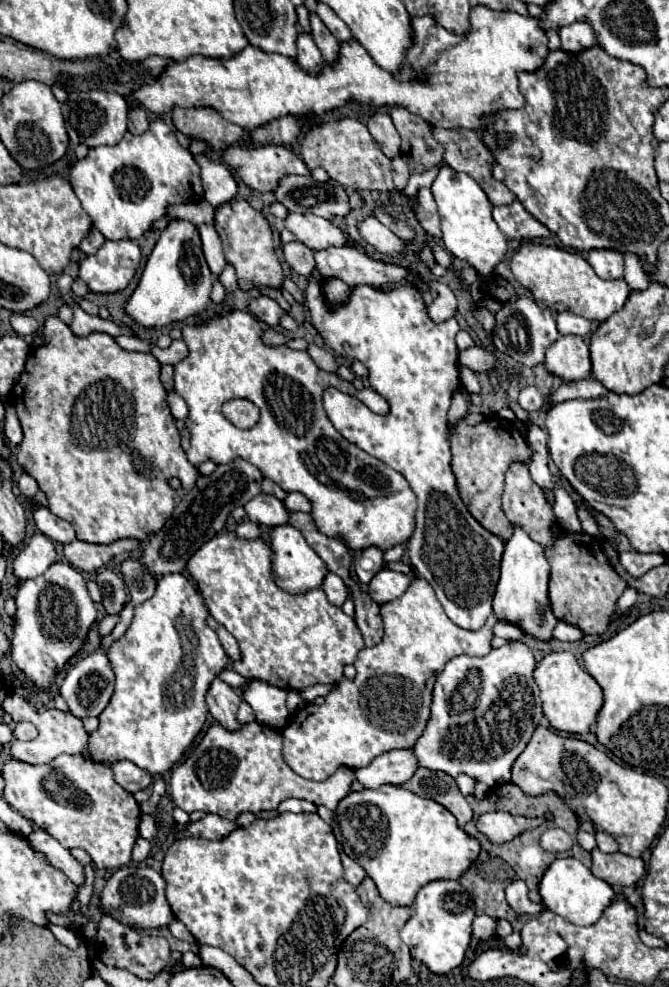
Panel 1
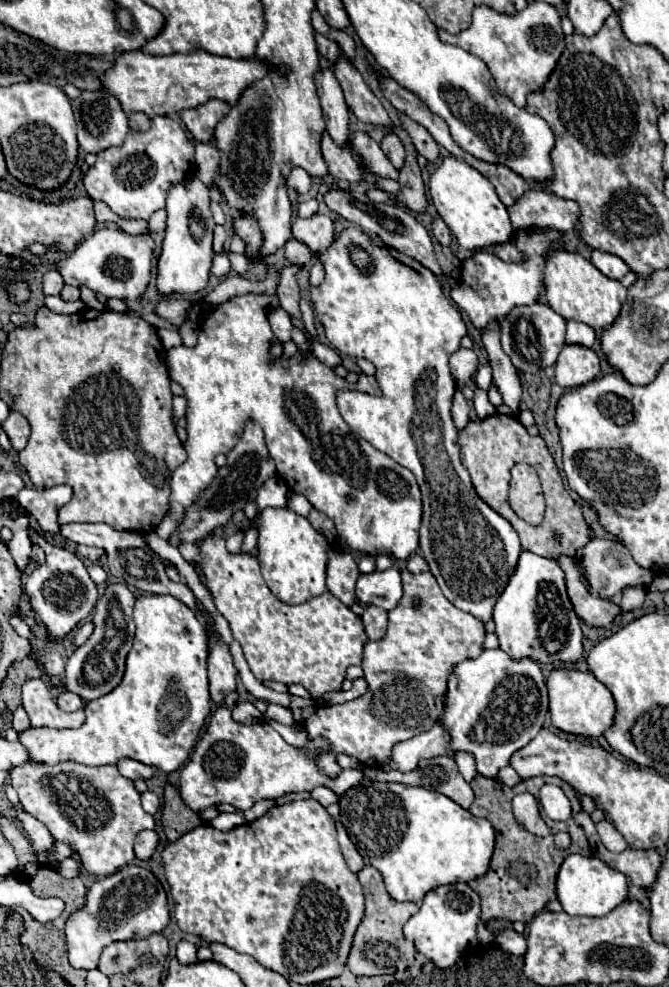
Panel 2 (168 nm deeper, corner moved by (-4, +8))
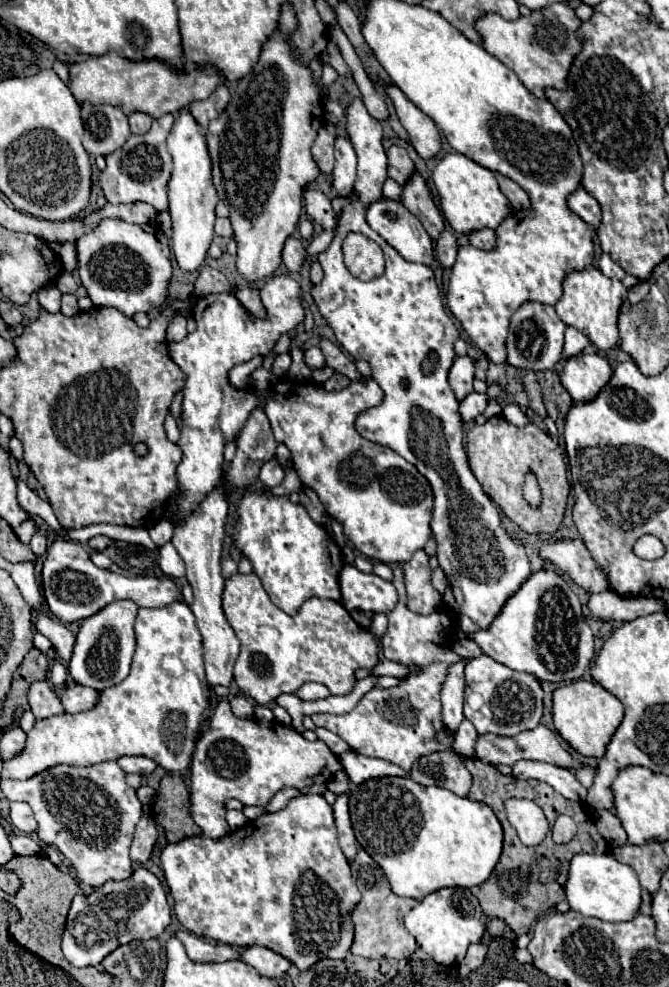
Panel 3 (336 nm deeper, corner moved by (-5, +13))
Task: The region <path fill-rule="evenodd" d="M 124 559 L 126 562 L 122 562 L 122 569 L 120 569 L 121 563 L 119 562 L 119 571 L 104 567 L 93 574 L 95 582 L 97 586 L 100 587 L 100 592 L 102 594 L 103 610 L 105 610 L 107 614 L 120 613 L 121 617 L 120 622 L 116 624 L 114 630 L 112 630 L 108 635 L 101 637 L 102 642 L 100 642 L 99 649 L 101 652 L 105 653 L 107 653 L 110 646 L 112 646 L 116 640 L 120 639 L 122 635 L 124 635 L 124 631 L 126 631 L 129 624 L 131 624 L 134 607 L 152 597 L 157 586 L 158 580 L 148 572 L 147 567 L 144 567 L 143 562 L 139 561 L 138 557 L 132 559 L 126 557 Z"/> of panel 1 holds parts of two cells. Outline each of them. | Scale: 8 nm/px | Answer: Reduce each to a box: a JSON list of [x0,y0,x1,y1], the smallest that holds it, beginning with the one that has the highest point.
[[99,557,158,653],[93,567,128,614]]

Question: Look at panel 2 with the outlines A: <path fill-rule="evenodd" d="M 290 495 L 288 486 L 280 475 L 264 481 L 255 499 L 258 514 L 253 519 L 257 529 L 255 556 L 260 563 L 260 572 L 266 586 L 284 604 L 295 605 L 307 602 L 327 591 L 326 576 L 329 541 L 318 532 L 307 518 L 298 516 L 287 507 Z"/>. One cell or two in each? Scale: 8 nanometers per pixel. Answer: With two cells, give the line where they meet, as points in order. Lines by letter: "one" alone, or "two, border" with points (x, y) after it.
A: two, border (286, 507), (269, 506), (258, 511)

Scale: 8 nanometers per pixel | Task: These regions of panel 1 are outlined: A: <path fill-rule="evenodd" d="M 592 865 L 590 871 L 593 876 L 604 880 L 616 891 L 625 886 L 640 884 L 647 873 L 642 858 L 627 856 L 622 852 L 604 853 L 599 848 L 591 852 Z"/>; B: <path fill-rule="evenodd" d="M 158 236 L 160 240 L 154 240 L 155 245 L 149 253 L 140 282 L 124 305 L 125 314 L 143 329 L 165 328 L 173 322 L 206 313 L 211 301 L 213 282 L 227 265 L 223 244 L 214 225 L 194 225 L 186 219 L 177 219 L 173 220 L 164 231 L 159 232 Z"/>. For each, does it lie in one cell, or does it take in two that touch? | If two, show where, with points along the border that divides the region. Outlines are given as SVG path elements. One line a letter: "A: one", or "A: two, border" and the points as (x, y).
A: one
B: two, border (197, 225), (196, 232), (199, 235), (204, 259), (208, 269), (215, 277)

